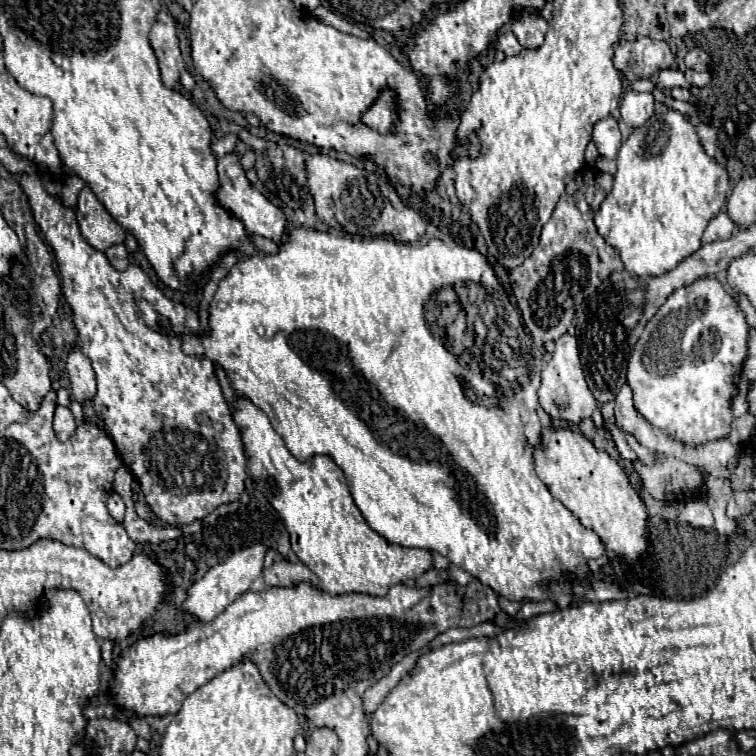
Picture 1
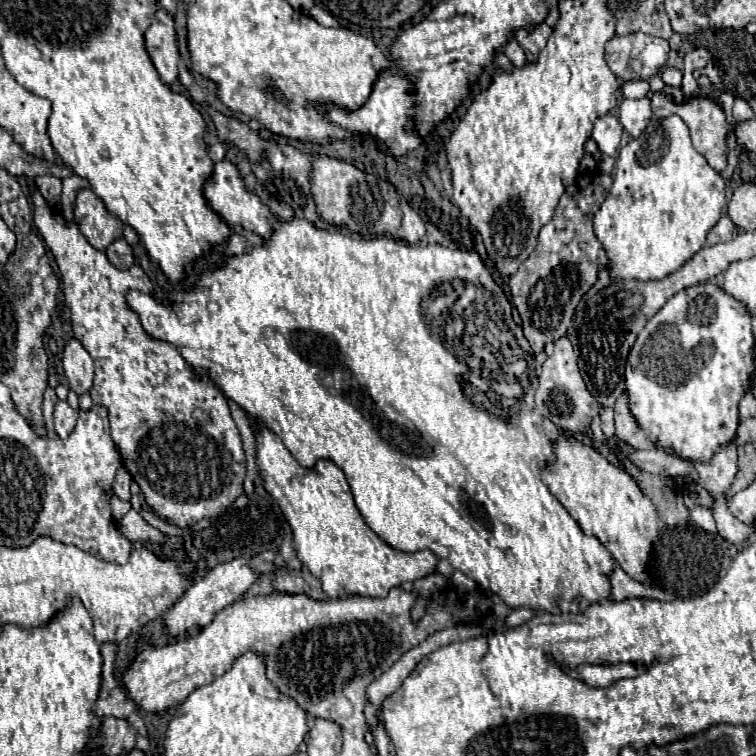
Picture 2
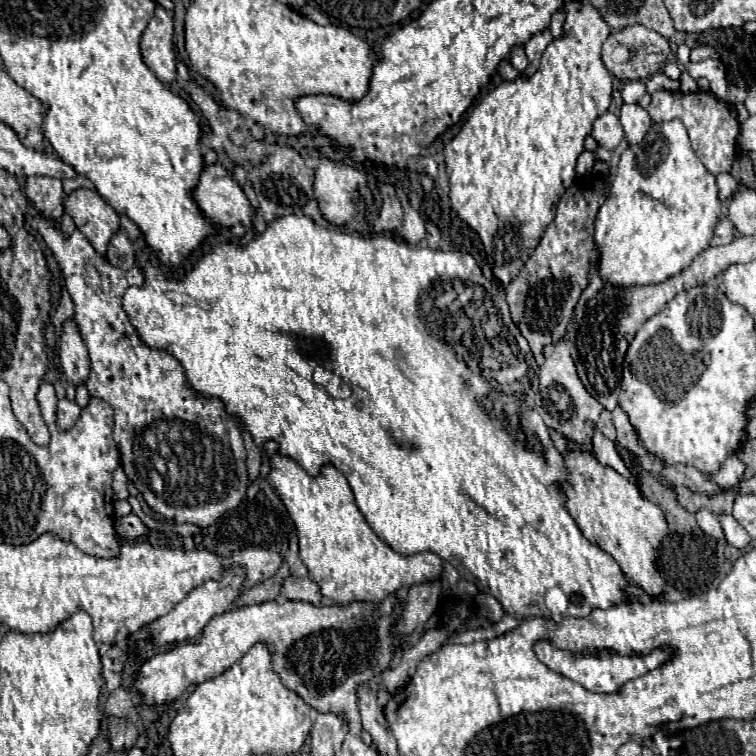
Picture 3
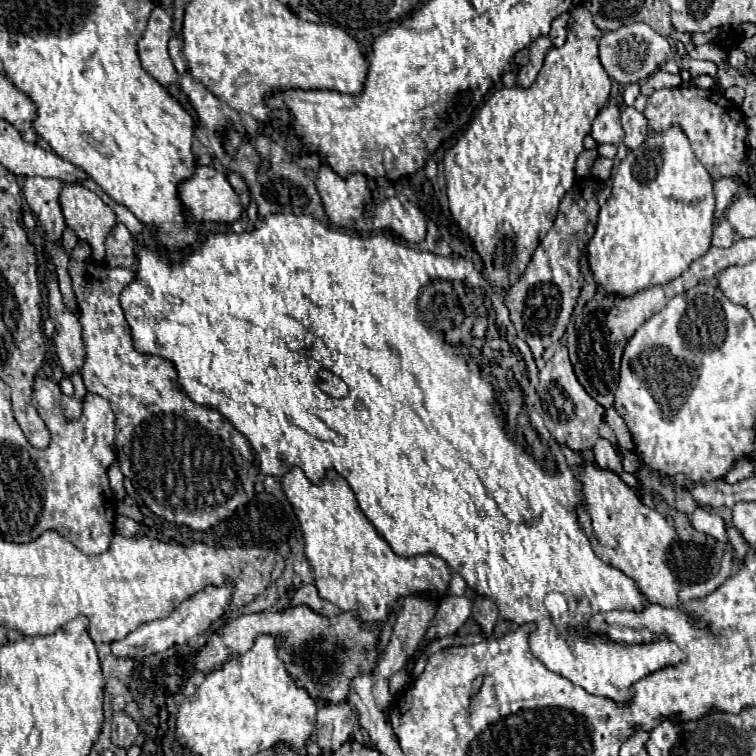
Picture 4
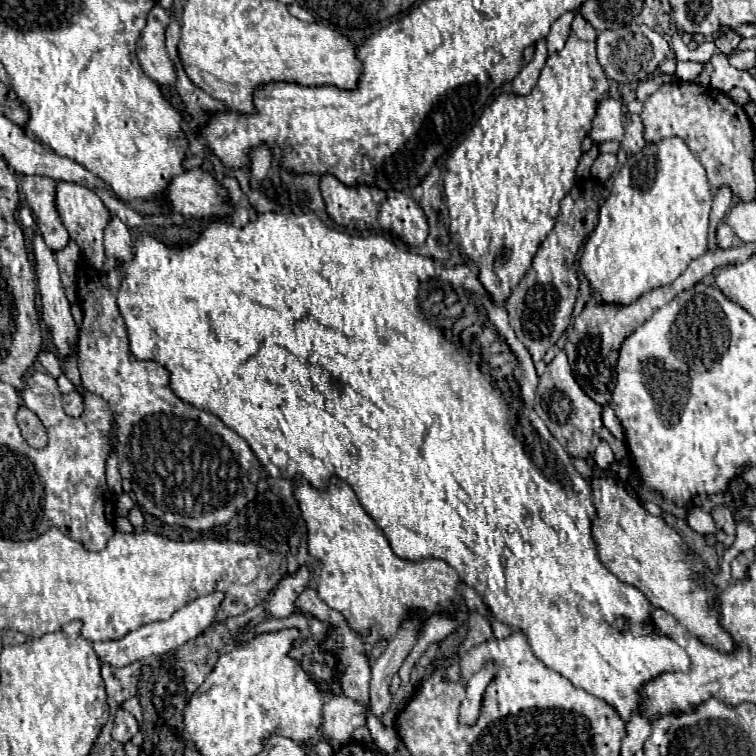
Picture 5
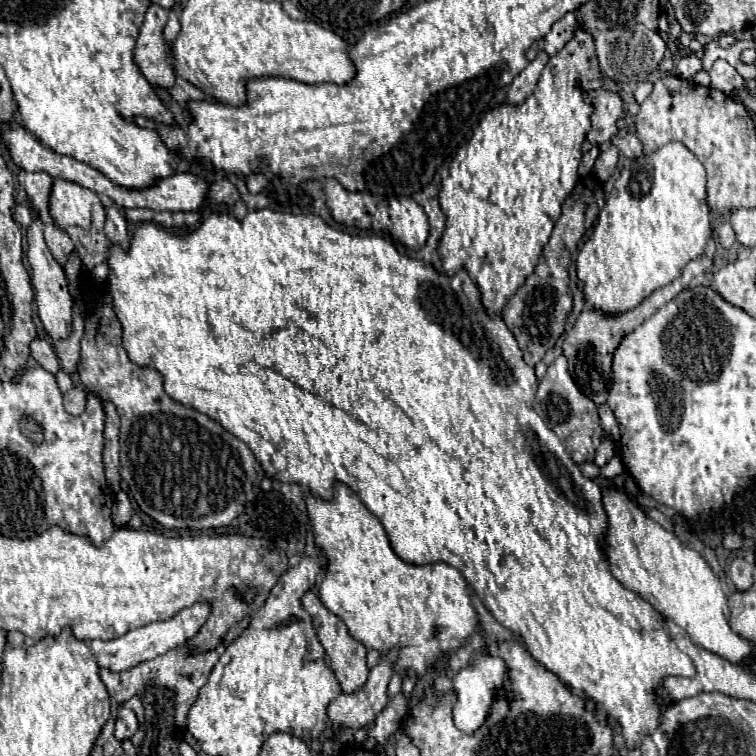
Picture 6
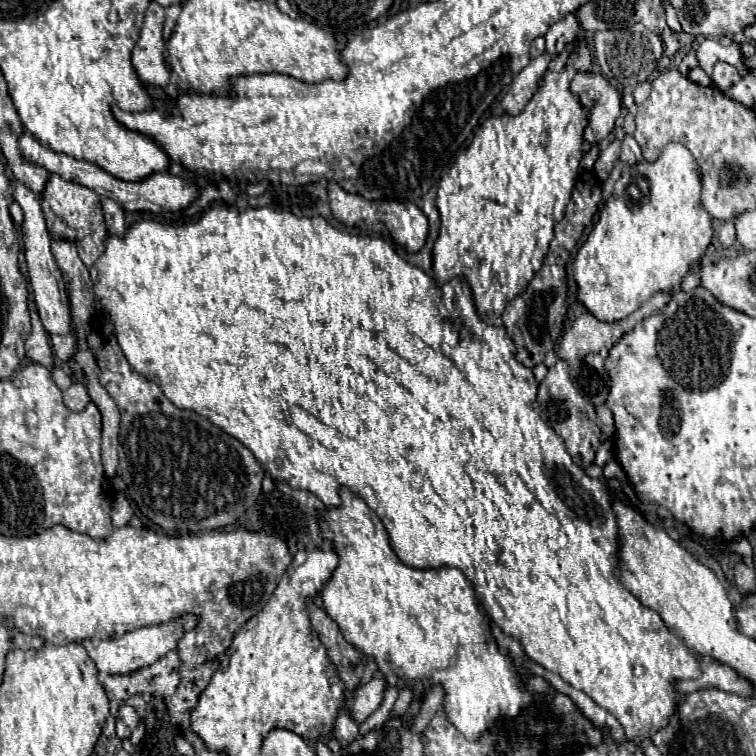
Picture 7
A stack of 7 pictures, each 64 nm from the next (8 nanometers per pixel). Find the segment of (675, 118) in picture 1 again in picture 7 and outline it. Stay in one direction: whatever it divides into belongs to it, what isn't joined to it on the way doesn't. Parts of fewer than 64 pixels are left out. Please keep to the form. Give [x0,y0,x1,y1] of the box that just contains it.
[572,144,713,322]

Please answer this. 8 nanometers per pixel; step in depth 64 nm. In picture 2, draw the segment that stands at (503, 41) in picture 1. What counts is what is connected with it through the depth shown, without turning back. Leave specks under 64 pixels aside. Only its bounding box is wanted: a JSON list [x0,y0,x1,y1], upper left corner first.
[504,38,526,66]

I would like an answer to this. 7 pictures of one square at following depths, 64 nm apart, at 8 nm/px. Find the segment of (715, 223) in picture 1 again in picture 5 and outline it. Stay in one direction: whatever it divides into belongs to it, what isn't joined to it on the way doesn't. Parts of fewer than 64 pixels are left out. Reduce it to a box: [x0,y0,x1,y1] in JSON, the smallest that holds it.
[716,222,736,248]

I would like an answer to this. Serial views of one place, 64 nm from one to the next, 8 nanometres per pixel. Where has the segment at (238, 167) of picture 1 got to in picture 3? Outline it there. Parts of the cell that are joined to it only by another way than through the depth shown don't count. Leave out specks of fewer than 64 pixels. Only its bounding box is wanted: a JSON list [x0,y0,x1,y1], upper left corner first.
[194,164,256,228]

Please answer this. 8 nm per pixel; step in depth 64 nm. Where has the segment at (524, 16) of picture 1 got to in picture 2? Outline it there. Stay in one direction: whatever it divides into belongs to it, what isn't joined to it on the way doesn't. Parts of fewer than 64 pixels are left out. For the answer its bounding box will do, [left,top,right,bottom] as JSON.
[514,22,552,62]

